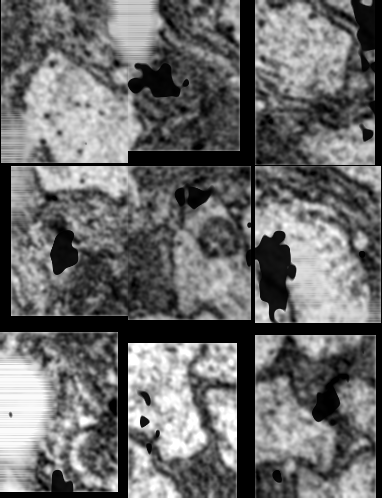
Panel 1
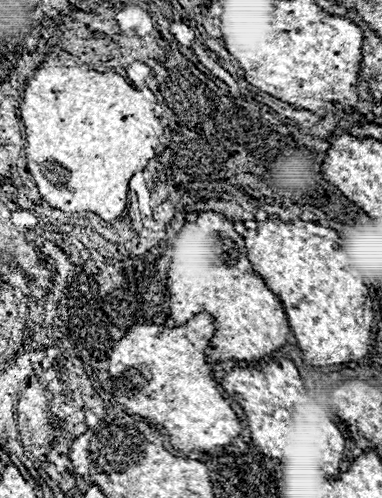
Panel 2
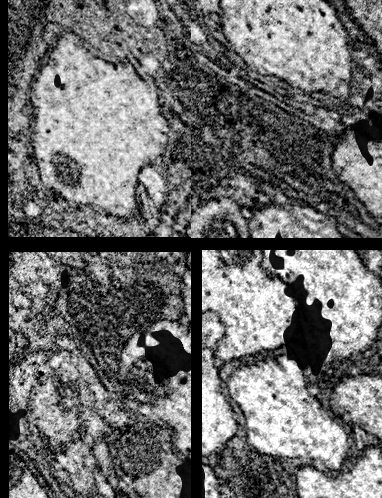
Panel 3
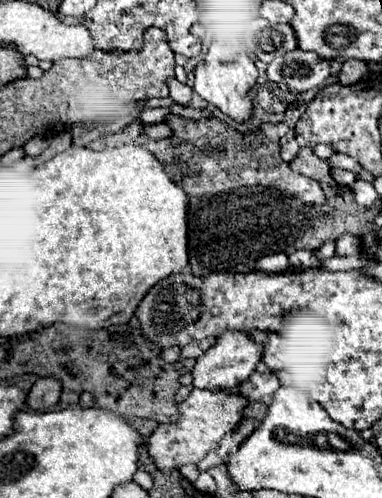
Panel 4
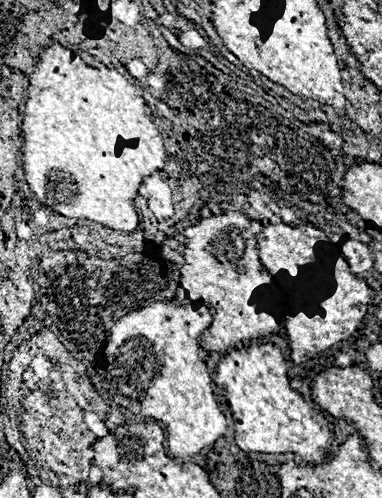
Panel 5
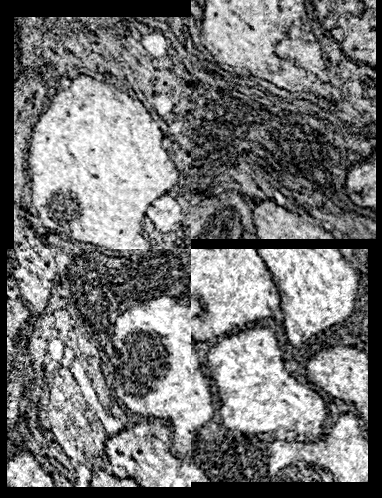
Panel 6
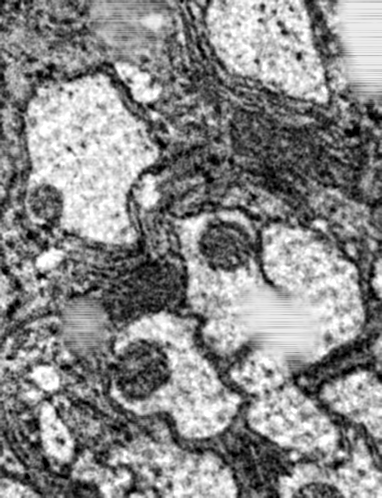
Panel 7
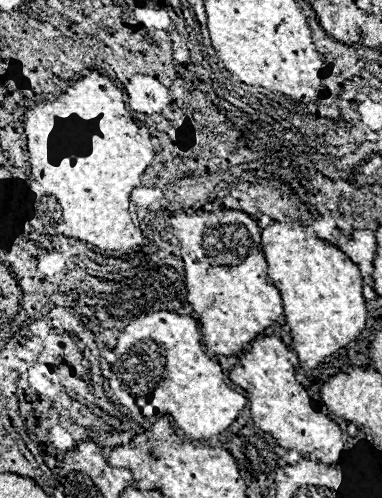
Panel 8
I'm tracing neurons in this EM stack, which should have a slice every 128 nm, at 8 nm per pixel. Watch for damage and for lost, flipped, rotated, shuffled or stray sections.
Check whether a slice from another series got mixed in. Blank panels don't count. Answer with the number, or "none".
4

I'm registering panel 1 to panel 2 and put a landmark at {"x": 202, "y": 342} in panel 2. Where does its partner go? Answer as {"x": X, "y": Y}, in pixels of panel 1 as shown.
{"x": 189, "y": 356}

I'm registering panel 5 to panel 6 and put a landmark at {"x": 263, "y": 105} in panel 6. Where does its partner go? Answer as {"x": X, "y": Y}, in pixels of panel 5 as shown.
{"x": 276, "y": 115}

